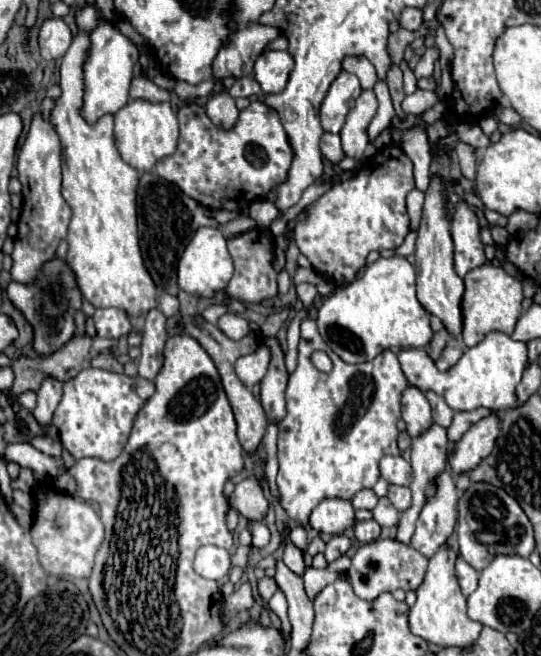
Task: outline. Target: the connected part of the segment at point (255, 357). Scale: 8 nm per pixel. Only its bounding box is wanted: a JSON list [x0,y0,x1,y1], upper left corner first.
[236,345,270,387]

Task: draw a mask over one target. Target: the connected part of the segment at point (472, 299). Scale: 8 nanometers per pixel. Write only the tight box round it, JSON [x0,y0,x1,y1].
[462,263,522,347]

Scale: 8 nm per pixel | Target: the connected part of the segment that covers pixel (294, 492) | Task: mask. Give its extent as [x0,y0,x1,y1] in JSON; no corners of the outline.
[276,319,408,529]

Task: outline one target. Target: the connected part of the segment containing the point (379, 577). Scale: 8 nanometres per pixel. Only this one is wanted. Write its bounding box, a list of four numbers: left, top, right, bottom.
[348,539,428,601]

